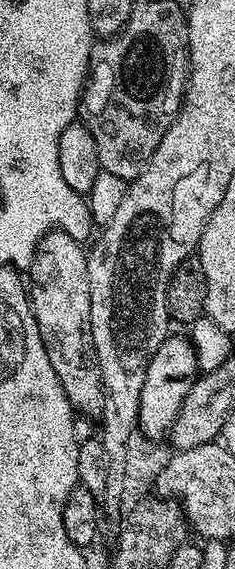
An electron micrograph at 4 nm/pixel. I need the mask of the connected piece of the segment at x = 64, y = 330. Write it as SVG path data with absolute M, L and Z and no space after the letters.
M64 230L48 232L37 246L35 257L31 259L29 275L31 275L31 280L29 276L31 309L35 315L37 330L41 334L41 342L49 354L49 362L53 362L53 374L57 374L71 407L76 413L87 418L102 417L105 394L101 370L93 346L93 326L89 322L89 270L84 245L74 240Z

